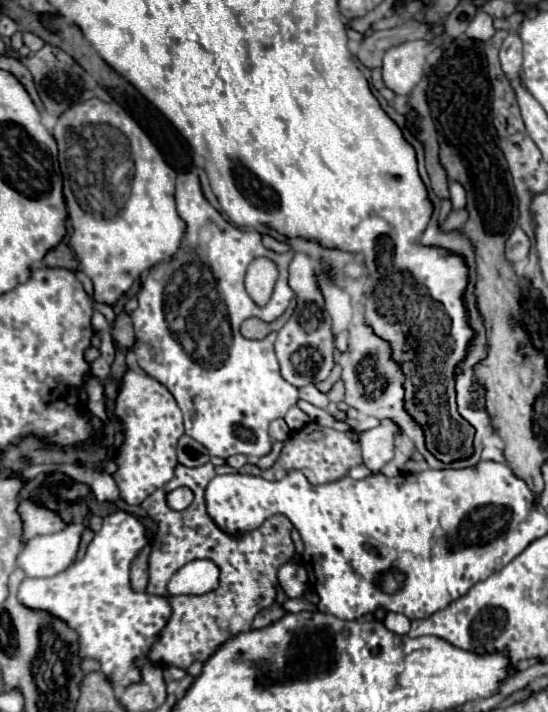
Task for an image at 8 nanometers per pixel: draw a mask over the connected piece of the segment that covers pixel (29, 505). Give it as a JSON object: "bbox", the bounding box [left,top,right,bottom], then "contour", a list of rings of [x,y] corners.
{"bbox":[20,501,66,541],"contour":[[[22,501],[20,503],[20,515],[24,521],[24,537],[22,541],[28,541],[36,535],[46,535],[46,533],[56,533],[62,531],[66,525],[64,521],[58,517],[58,513],[40,507],[32,501]]]}

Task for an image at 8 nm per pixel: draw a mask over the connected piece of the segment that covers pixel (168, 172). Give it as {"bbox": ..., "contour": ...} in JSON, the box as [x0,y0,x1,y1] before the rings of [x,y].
{"bbox":[52,97,186,305],"contour":[[[94,97],[66,109],[52,129],[52,135],[56,137],[60,151],[58,161],[64,175],[64,197],[70,215],[68,223],[72,225],[70,243],[82,271],[94,283],[94,299],[112,305],[128,291],[142,271],[170,259],[180,247],[186,225],[178,217],[174,203],[176,173],[166,165],[142,127],[116,101],[106,103]]]}

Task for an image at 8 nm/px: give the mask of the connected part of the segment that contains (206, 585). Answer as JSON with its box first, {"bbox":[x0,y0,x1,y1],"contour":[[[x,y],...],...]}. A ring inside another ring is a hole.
{"bbox":[168,559,218,595],"contour":[[[204,559],[204,561],[190,561],[186,563],[176,577],[168,583],[168,595],[202,595],[218,587],[218,567]]]}

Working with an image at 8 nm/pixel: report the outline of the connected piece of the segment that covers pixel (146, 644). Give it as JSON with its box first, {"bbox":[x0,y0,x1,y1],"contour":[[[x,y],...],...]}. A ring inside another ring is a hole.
{"bbox":[18,511,172,687],"contour":[[[124,511],[110,513],[80,561],[48,579],[26,577],[18,591],[22,605],[50,613],[78,633],[78,655],[96,659],[112,685],[128,687],[142,679],[140,671],[148,663],[148,651],[172,613],[166,597],[136,593],[130,587],[130,563],[146,543],[146,529],[134,515]]]}

